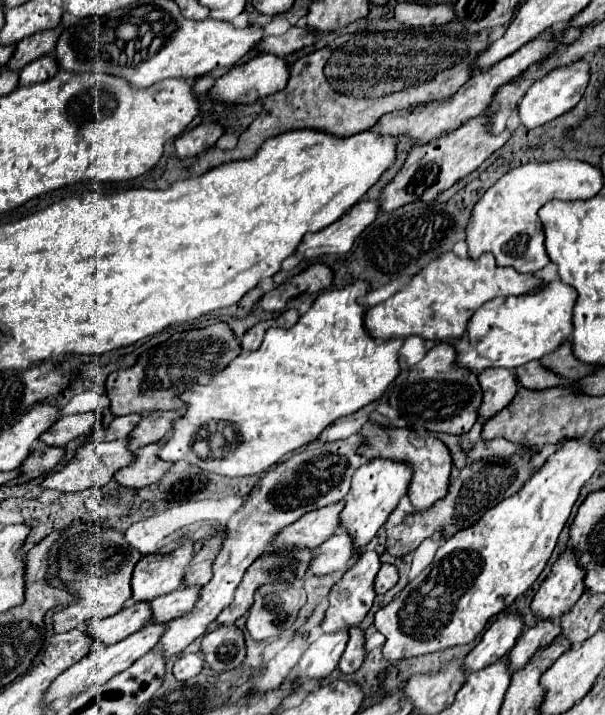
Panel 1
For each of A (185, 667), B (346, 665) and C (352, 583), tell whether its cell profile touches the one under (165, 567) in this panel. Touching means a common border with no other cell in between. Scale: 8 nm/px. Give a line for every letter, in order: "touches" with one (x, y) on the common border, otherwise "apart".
A: apart
B: apart
C: apart

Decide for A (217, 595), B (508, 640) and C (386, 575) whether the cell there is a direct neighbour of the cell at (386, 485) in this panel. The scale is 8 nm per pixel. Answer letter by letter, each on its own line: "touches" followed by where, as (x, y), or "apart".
A: touches (352, 478)
B: apart
C: apart

